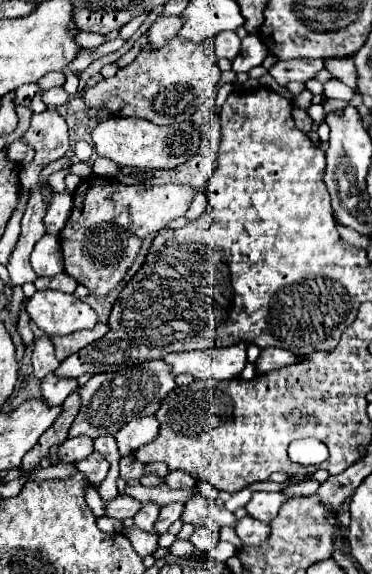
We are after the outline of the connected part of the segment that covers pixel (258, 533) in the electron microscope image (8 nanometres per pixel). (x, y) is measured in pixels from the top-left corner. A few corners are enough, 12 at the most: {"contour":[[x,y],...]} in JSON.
{"contour":[[245,516],[235,532],[245,546],[265,542],[271,526]]}

